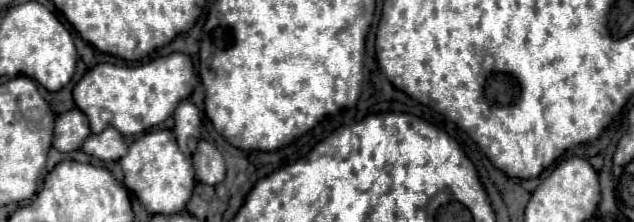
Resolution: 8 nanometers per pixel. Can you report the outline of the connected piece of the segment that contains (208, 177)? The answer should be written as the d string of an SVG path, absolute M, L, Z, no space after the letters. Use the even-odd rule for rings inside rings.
M200 141L192 159L194 159L194 169L196 169L196 181L206 183L206 185L218 185L224 181L226 177L224 157L212 143Z

